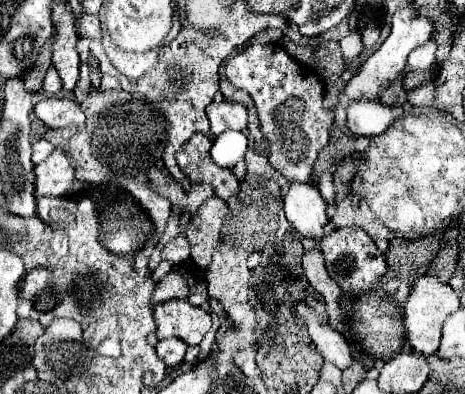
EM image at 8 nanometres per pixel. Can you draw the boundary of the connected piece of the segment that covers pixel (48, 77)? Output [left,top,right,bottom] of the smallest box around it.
[39,66,61,96]

